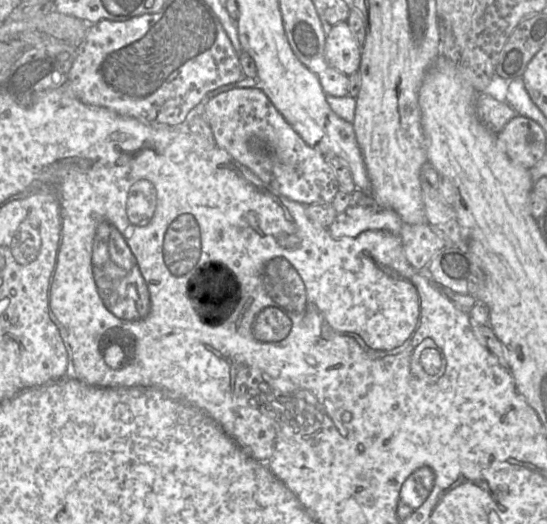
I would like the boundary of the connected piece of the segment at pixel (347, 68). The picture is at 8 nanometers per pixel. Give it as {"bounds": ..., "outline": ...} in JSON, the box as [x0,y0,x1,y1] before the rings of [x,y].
{"bounds":[325,21,361,76],"outline":[[[346,21],[328,26],[325,57],[330,67],[347,76],[359,70],[361,45]]]}

